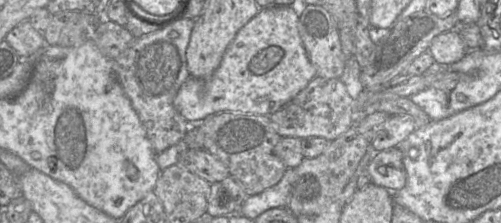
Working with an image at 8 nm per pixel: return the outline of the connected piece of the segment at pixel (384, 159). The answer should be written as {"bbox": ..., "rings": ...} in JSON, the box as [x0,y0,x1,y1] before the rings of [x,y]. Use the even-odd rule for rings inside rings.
{"bbox":[366,147,407,192],"rings":[[[397,147],[375,153],[366,167],[371,183],[390,192],[401,190],[407,181],[402,157],[402,152]]]}

